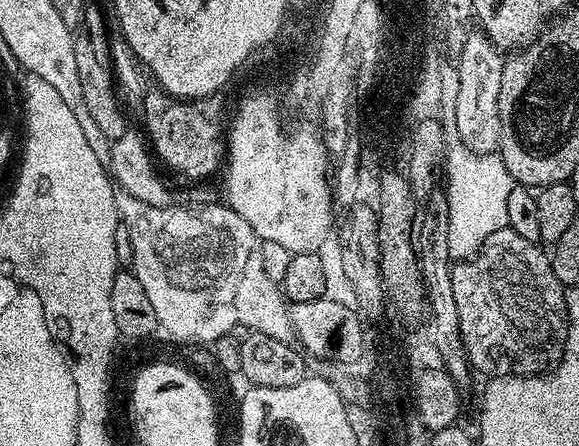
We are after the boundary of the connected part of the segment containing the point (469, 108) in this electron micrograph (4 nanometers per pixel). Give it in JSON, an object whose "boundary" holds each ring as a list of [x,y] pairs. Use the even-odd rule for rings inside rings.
{"boundary":[[[483,32],[469,33],[459,43],[460,55],[455,55],[454,69],[458,82],[451,103],[452,118],[456,121],[455,137],[475,154],[491,154],[500,145],[500,118],[498,117],[498,88],[502,84],[502,54],[491,38]]]}

